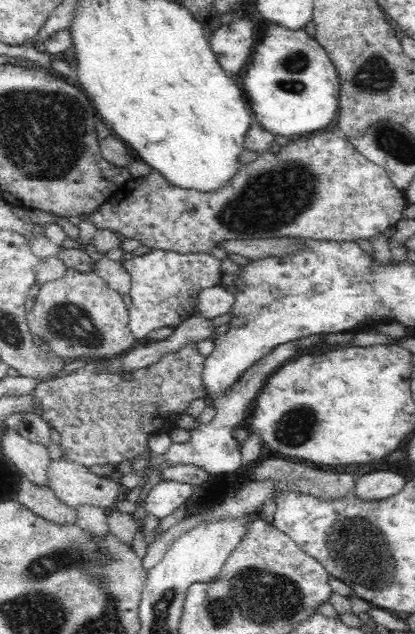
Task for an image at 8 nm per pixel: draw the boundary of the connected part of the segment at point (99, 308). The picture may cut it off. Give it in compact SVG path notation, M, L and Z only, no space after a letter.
M70 267L65 276L40 283L40 288L32 308L26 312L27 322L32 334L37 334L43 343L51 347L51 352L65 362L74 360L91 361L121 355L135 348L137 340L130 327L130 314L123 295L111 288L93 271L79 272Z

